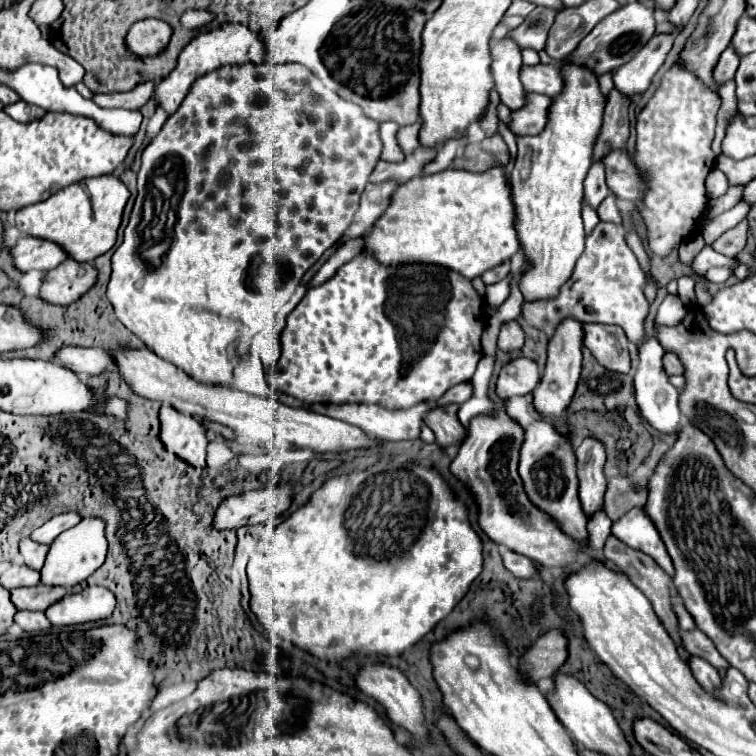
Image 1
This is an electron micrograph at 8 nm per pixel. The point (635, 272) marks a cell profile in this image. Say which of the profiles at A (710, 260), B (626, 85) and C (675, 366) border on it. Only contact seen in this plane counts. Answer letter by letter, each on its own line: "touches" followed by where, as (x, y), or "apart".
A: apart
B: apart
C: apart

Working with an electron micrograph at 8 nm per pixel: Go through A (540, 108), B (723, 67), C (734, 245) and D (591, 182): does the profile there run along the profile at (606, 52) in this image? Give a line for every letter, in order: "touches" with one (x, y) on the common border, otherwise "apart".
A: apart
B: apart
C: apart
D: apart

